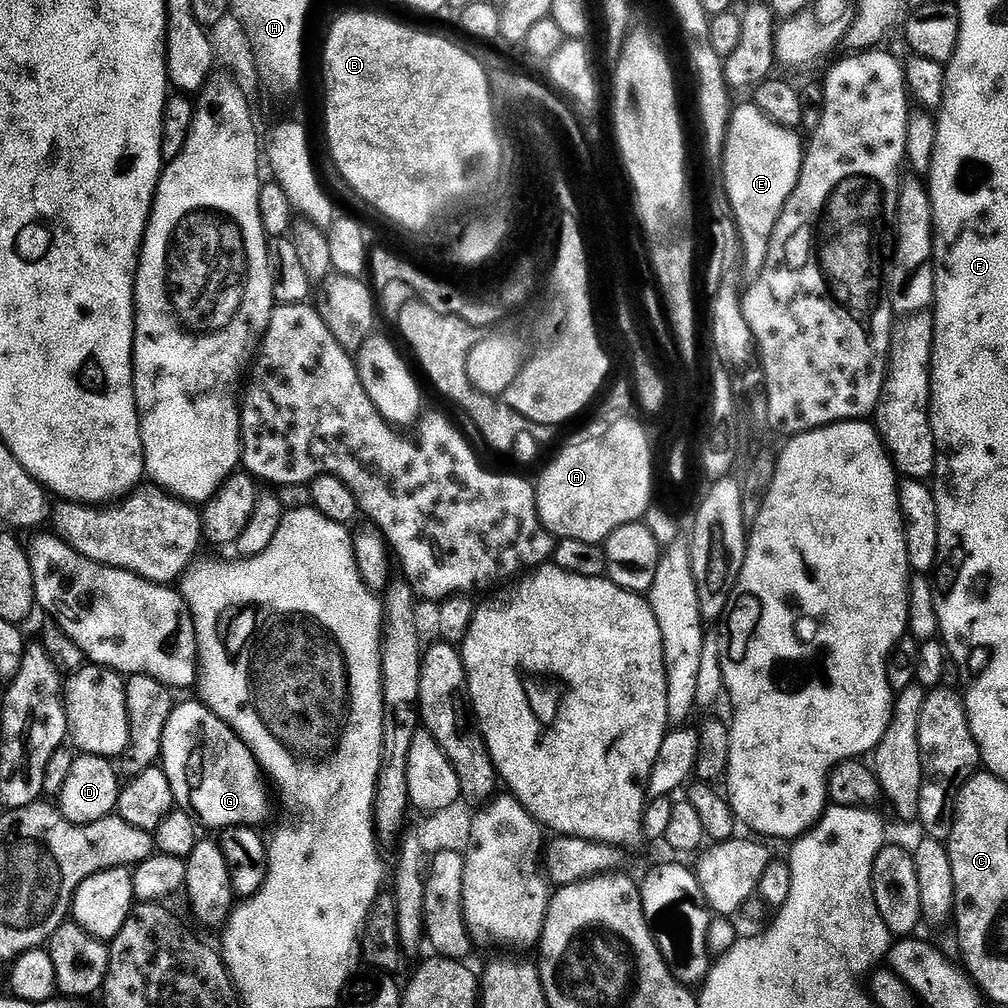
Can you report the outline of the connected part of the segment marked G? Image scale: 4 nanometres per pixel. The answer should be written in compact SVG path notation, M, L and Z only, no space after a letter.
M196 698L189 704L177 703L164 727L160 755L164 773L170 782L172 799L181 809L191 813L203 827L205 824L208 828L223 830L261 826L260 824L267 822L268 815L272 812L272 800L268 797L269 781L262 778L262 769L247 744L239 738L233 739L233 736L231 726L213 714L207 704Z

